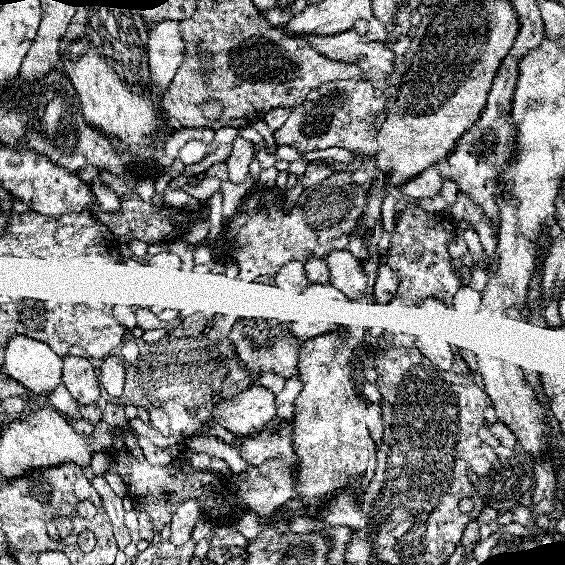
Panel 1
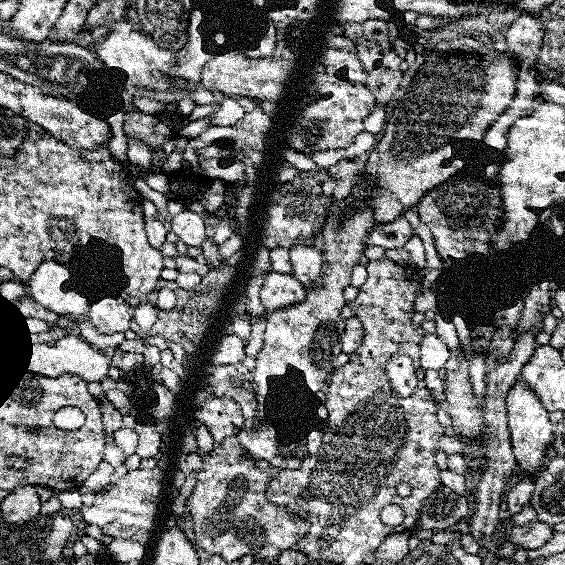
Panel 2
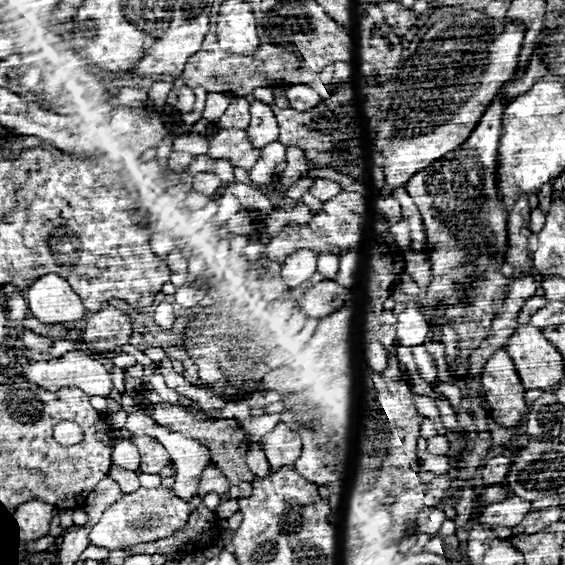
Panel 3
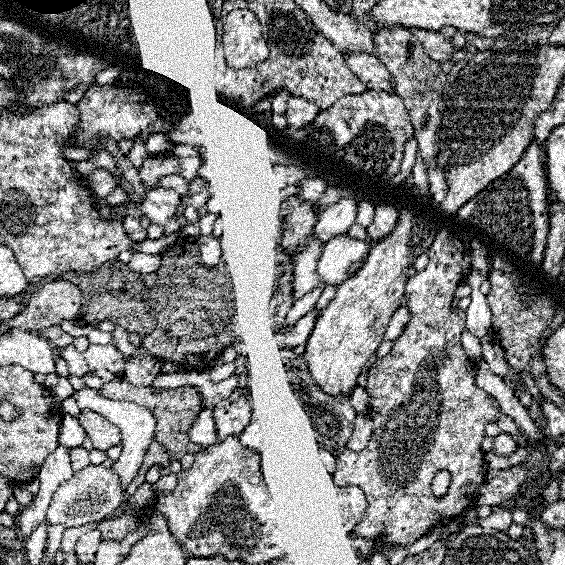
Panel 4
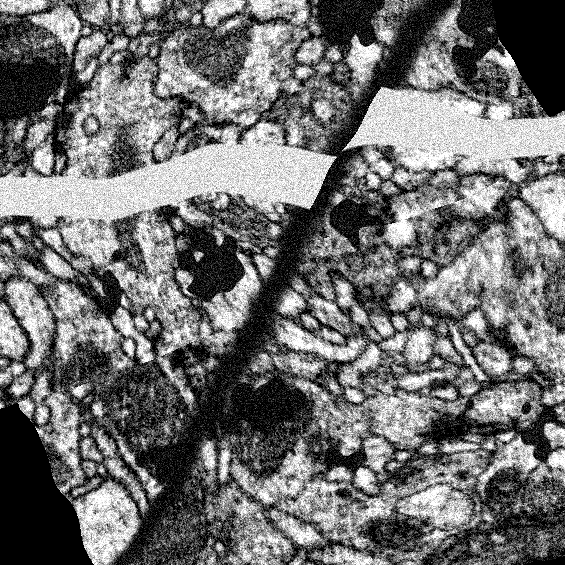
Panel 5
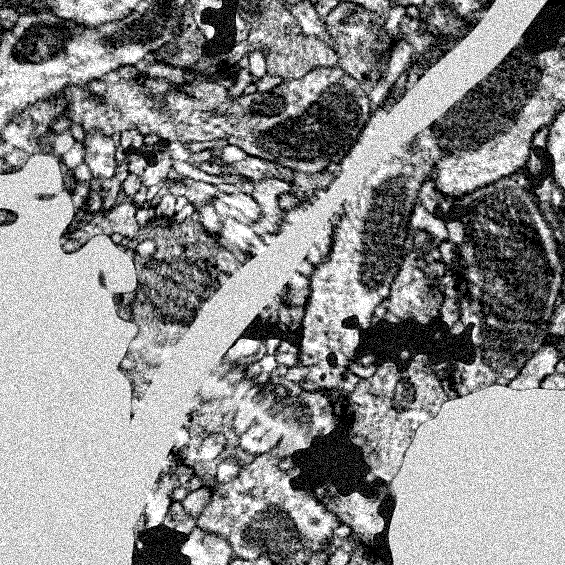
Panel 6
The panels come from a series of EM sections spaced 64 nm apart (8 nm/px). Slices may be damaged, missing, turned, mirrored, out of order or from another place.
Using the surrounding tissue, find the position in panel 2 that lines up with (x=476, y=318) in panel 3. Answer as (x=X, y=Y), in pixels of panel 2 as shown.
(x=497, y=338)

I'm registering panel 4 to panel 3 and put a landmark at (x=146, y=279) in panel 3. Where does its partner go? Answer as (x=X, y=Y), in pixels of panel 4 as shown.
(x=99, y=251)

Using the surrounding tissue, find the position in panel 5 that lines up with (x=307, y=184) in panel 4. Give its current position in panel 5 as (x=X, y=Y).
(x=325, y=333)

